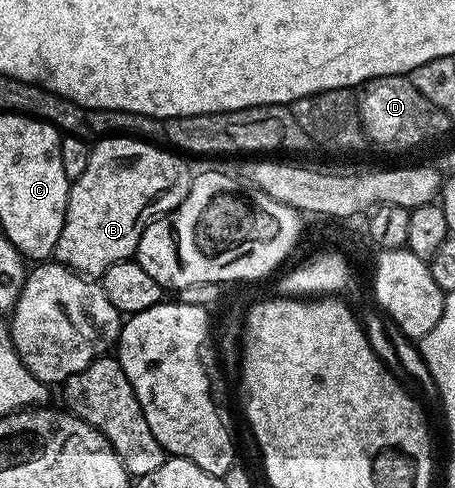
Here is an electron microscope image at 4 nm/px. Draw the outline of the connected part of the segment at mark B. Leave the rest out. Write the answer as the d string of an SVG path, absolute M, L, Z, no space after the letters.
M105 135L98 141L101 142L91 148L91 159L87 159L83 175L79 175L79 179L70 184L63 231L59 231L59 243L55 243L53 248L57 264L65 265L74 273L90 279L99 279L107 267L130 260L137 252L145 228L155 218L177 209L179 203L187 199L187 191L194 178L194 174L189 173L189 165L183 159L185 157L168 148L160 149L160 144L133 135Z

